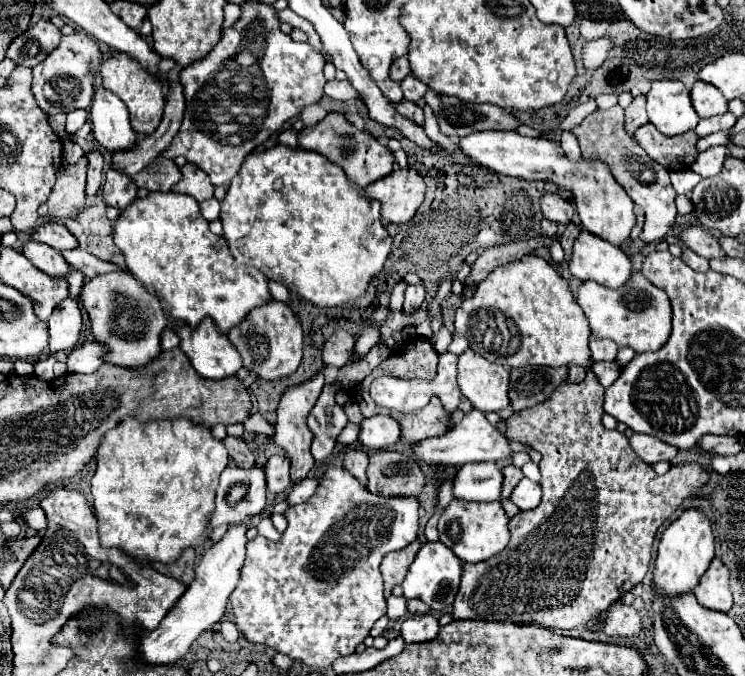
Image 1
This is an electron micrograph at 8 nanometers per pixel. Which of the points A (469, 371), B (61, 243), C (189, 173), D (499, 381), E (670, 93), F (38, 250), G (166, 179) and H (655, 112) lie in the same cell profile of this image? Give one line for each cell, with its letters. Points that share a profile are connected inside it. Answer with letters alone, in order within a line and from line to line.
A D
B
C
E H
F
G

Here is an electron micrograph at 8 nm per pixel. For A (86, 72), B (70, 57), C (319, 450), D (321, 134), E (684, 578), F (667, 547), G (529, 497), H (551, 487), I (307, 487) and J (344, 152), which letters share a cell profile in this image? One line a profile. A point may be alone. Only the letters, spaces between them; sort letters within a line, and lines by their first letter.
A B
C
D J
E F
G
H
I

